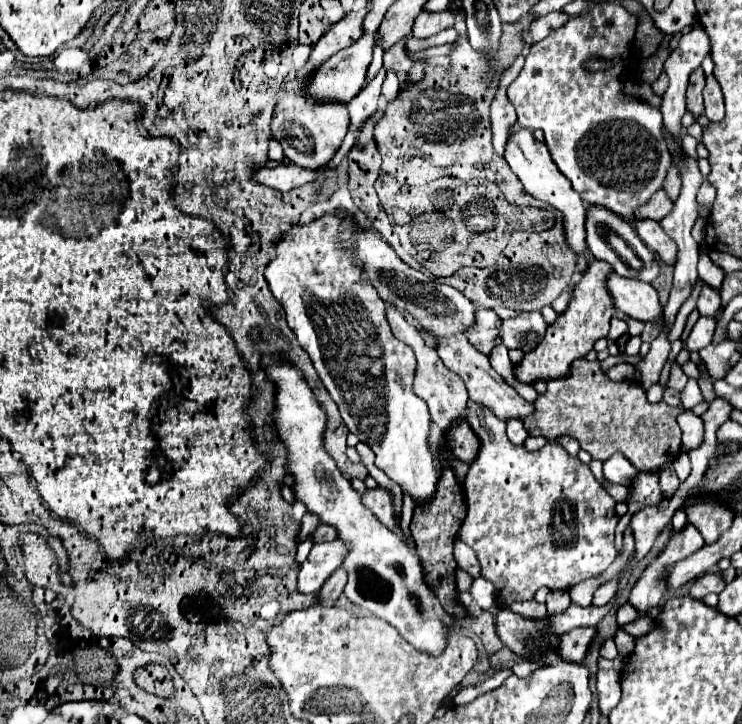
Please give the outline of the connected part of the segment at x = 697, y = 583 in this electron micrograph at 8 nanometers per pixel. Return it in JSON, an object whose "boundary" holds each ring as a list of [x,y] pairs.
{"boundary":[[[702,574],[698,576],[694,582],[692,582],[692,588],[690,588],[690,596],[696,598],[696,600],[702,600],[706,594],[710,592],[716,592],[720,594],[720,590],[724,590],[724,580],[720,580],[718,574]]]}

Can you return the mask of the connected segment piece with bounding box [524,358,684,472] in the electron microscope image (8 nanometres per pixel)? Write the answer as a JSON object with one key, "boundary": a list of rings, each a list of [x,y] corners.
{"boundary":[[[586,358],[572,364],[572,378],[548,382],[546,394],[538,396],[534,408],[536,414],[524,418],[530,436],[546,436],[548,440],[564,434],[572,436],[580,442],[582,450],[600,462],[620,452],[638,472],[658,472],[680,454],[682,442],[676,416],[684,408],[668,406],[664,400],[658,404],[648,402],[646,390],[638,380],[612,382],[600,370],[598,362]]]}

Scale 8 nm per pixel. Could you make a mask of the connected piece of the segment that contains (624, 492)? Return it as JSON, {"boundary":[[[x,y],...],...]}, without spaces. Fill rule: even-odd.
{"boundary":[[[610,481],[606,482],[603,487],[617,502],[626,500],[628,495],[628,487],[613,484]]]}

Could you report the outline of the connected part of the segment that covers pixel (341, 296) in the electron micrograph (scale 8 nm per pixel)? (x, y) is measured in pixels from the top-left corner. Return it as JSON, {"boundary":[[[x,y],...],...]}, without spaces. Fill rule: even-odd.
{"boundary":[[[324,214],[316,222],[308,226],[294,226],[290,234],[280,240],[276,248],[276,258],[264,270],[264,276],[270,284],[274,298],[282,304],[286,312],[288,326],[296,334],[300,346],[308,352],[322,384],[330,392],[332,400],[340,408],[340,416],[344,424],[354,432],[360,442],[368,444],[376,454],[376,466],[396,484],[402,486],[404,492],[412,494],[414,502],[426,502],[436,488],[438,466],[428,450],[428,434],[430,434],[430,414],[428,406],[424,406],[422,398],[418,398],[412,390],[414,386],[414,354],[404,342],[392,336],[392,330],[386,320],[386,304],[376,294],[370,282],[360,278],[360,264],[354,264],[350,258],[350,250],[336,250],[334,240],[348,240],[348,232],[338,236],[340,220],[332,214]]]}

